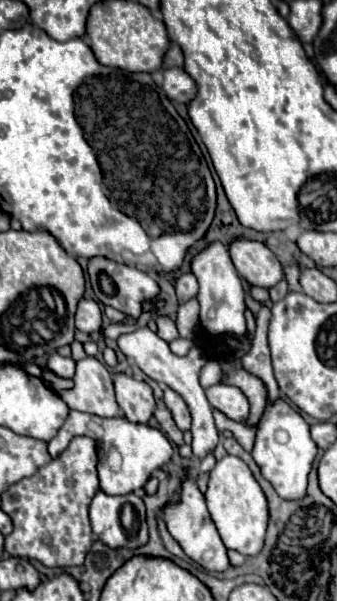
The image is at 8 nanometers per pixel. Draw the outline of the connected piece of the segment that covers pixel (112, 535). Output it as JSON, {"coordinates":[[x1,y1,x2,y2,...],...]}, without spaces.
{"coordinates":[[99,491,93,501,91,501,91,509,89,509,89,517,91,517,91,527,93,533,109,547,139,547,147,543,147,523,145,523,145,505,143,499,135,493,127,493,127,495,107,495,103,491]]}

